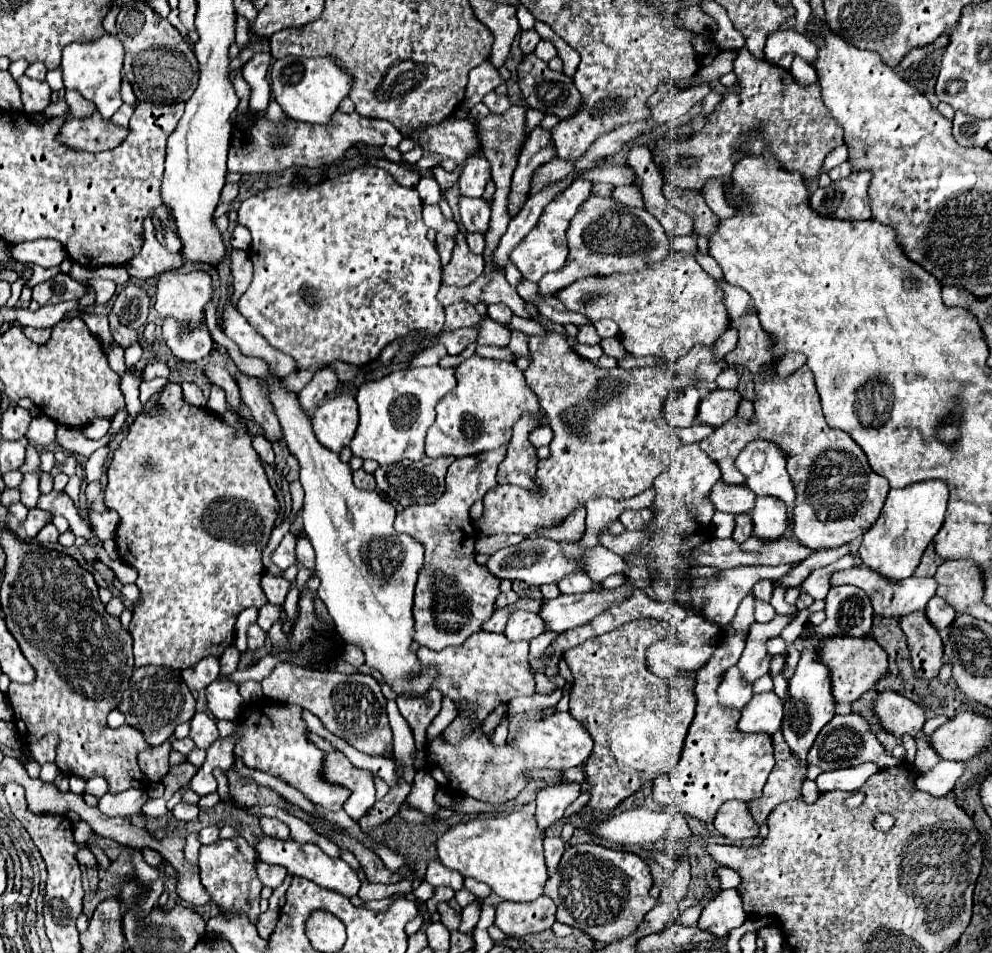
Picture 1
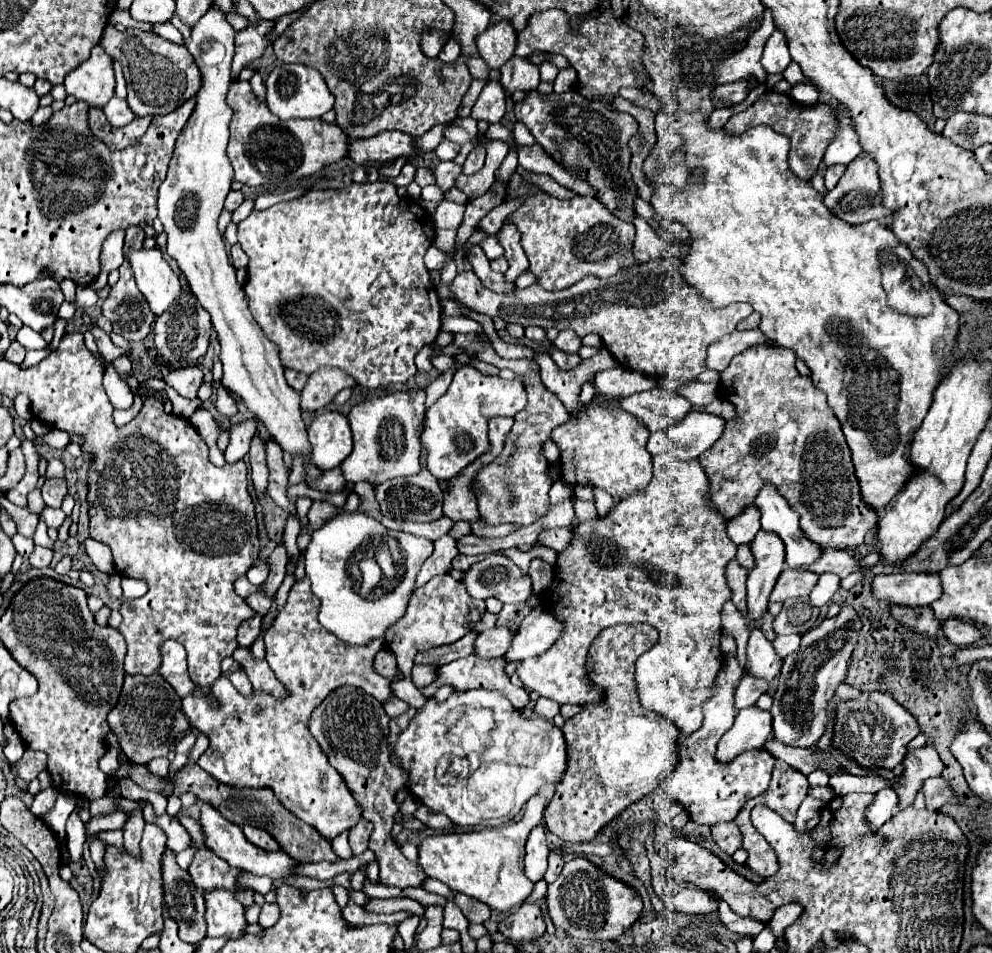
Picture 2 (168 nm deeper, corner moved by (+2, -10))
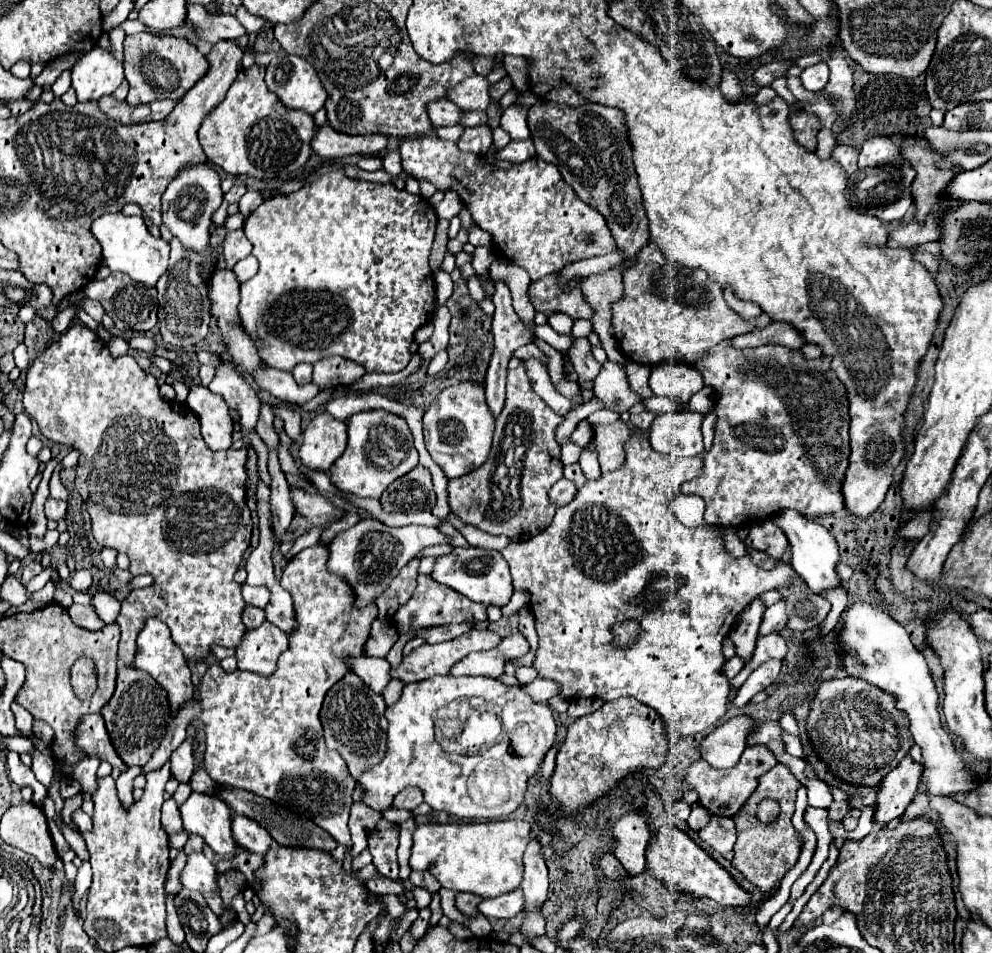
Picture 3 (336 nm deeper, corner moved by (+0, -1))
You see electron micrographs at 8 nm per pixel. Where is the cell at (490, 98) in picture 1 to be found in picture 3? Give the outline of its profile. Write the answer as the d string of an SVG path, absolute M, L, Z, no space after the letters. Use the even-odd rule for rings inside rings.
M473 74L447 90L447 100L463 110L485 110L489 106L489 82Z

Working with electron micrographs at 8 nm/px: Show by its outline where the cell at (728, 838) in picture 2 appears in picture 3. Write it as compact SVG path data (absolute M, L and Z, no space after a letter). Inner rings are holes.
M713 816L711 822L707 824L707 828L699 830L699 838L719 854L725 854L725 852L733 850L735 840L737 840L733 818L729 818L729 816Z

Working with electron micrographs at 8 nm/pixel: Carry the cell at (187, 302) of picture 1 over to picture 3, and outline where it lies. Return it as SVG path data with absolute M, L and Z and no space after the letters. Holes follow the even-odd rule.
M123 212L99 216L91 224L91 234L101 244L103 264L113 272L117 270L117 272L129 274L133 280L145 286L155 286L157 278L167 270L169 244L163 238L153 238L141 216L123 216Z

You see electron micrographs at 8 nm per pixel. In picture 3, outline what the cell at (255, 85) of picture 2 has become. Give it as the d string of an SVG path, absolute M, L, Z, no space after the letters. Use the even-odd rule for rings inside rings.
M243 6L237 10L237 20L243 24L243 28L245 28L245 30L247 30L247 34L249 34L249 42L245 51L253 53L253 44L257 38L257 32L263 28L265 20L263 20L263 18L259 18L259 16L249 14Z

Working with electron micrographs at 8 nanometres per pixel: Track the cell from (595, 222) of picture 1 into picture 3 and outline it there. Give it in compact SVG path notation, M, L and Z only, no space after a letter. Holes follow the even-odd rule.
M439 136L403 138L399 154L403 172L415 180L435 184L439 192L457 192L475 224L491 234L497 256L525 268L531 280L559 272L575 260L613 252L613 238L609 238L605 218L577 198L573 188L561 178L557 166L537 156L503 170L481 162L475 154L461 152L455 142L441 140Z

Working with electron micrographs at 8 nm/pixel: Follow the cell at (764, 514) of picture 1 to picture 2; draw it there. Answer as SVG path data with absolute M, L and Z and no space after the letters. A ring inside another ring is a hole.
M763 529L751 541L751 551L755 557L755 567L748 571L746 580L747 603L751 603L751 615L755 615L755 623L757 623L759 615L763 615L763 611L769 605L769 595L777 583L779 573L785 569L785 551L783 551L783 541L779 539L779 535L771 533L771 531L763 531Z

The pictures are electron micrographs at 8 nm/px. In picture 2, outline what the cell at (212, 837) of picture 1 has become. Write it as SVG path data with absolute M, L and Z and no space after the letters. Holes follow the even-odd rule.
M189 847L189 849L185 849L185 851L179 851L179 853L177 853L177 865L179 865L181 869L189 869L189 865L191 865L191 861L193 861L193 857L195 857L197 851L199 851L197 847Z

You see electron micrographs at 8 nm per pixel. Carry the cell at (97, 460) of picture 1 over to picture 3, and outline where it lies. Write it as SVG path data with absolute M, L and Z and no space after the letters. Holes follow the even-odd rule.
M45 532L43 538L29 534L30 548L35 554L41 554L45 550L51 550L57 544L57 538L59 538L59 532Z

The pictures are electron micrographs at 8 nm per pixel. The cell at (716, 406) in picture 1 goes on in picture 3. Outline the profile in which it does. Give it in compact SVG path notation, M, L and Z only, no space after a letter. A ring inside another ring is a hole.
M691 410L659 414L649 432L649 444L663 456L697 456L703 450L703 416Z

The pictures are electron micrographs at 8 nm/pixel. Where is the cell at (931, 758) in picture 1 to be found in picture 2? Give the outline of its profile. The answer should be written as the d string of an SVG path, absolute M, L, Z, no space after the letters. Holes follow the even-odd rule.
M931 777L931 779L927 779L923 783L921 791L925 795L927 809L931 809L931 811L937 811L947 801L955 801L955 795L951 793L951 789L949 789L949 785L947 785L947 781L943 777Z

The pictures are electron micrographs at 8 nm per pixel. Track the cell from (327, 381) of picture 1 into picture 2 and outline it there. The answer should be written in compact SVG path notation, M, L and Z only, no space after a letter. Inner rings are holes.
M323 367L313 375L309 375L309 381L301 391L301 409L319 411L327 407L333 401L333 397L345 387L355 387L355 381L343 371Z

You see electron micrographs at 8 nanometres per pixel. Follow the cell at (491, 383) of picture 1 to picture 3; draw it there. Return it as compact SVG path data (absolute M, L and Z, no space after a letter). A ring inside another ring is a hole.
M461 382L449 386L441 390L441 394L431 402L427 412L423 414L425 448L449 480L465 476L477 470L487 460L491 452L493 422L495 418L487 408L483 386L475 382Z

